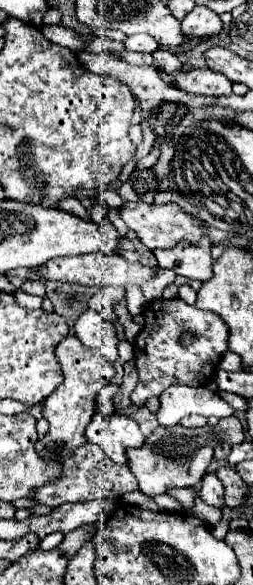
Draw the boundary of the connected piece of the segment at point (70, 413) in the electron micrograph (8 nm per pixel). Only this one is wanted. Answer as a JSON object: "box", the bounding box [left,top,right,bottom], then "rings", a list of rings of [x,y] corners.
{"box":[36,334,114,462],"rings":[[[72,334],[54,348],[54,354],[58,358],[64,382],[44,400],[44,418],[50,422],[50,430],[42,440],[36,442],[36,450],[44,460],[64,462],[74,448],[86,442],[84,430],[94,414],[94,400],[102,386],[112,380],[114,366],[102,358],[100,352],[82,346],[82,342]]]}

